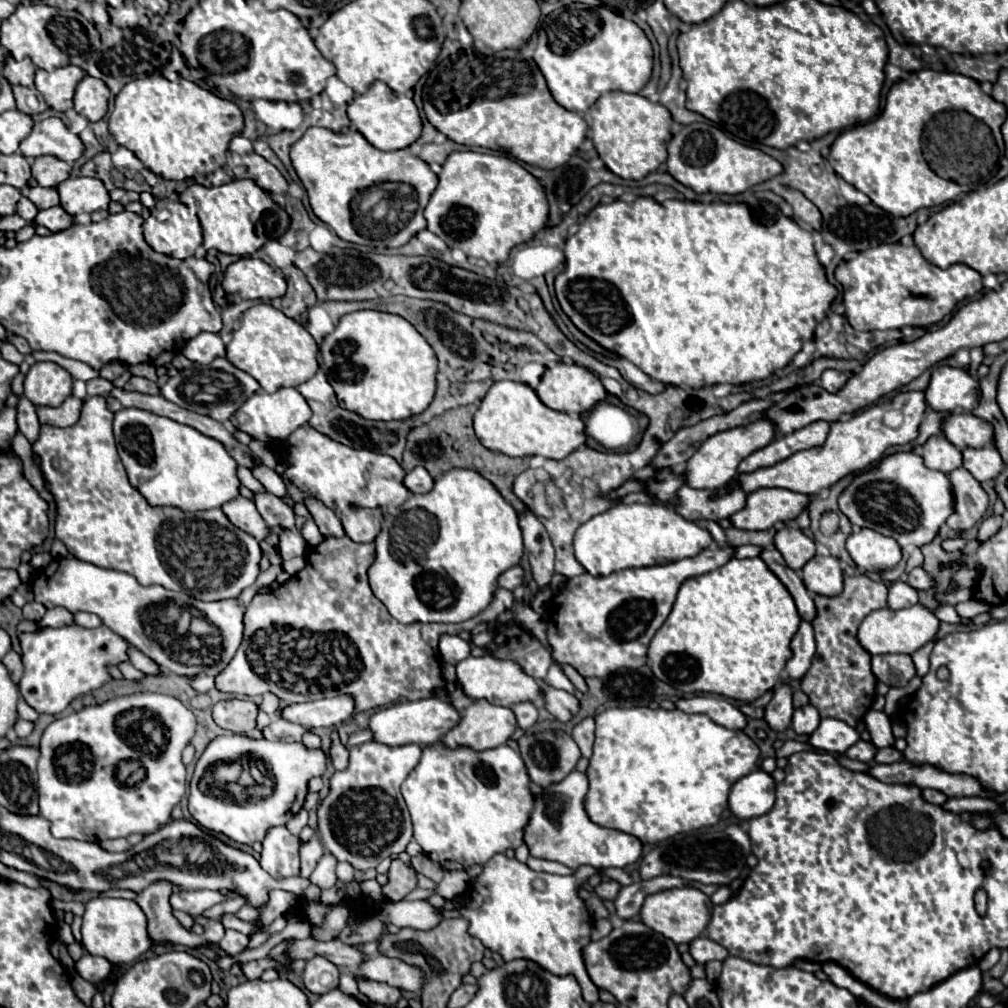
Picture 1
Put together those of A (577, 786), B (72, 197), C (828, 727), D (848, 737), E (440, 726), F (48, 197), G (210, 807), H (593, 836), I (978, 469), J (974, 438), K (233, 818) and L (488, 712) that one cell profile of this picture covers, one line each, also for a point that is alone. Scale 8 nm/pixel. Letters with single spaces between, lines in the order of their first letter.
A H
B
C D
E
F
G K
I
J
L

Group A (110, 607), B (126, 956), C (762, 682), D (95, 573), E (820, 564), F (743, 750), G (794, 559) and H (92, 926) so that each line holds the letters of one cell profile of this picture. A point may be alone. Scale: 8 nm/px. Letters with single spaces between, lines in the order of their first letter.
A D
B H
C
E
F
G

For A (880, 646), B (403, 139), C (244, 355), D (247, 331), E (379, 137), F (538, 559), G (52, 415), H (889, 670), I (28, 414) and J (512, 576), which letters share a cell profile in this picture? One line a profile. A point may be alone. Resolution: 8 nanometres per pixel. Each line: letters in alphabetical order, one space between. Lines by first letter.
A
B E
C D
F
G
H
I
J

